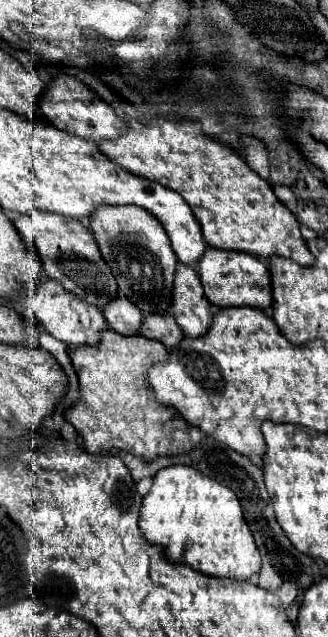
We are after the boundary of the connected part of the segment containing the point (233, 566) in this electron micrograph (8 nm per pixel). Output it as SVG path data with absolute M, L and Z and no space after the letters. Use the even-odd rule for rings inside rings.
M171 465L153 477L153 485L143 497L139 527L149 543L163 545L169 559L187 563L205 575L247 581L261 569L261 557L237 495L191 465Z

